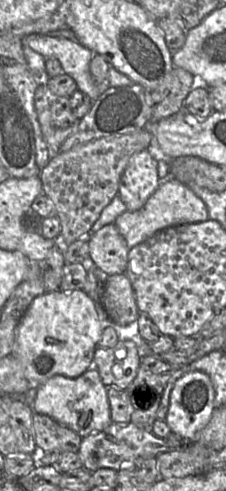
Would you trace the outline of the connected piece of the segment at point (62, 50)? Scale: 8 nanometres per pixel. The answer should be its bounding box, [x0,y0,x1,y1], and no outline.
[22,34,109,101]

